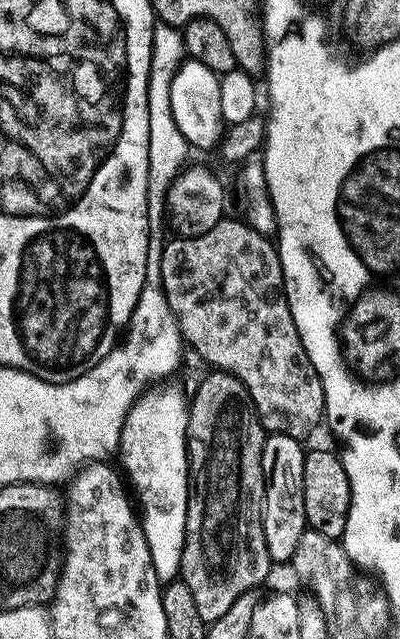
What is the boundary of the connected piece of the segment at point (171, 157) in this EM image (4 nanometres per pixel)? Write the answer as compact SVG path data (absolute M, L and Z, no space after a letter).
M163 22L153 29L153 53L151 54L151 70L149 71L149 195L164 197L170 191L175 177L182 171L181 163L185 160L189 148L185 145L186 133L182 125L173 117L171 94L178 71L186 59L185 46L171 46L171 38L167 38L163 30Z

